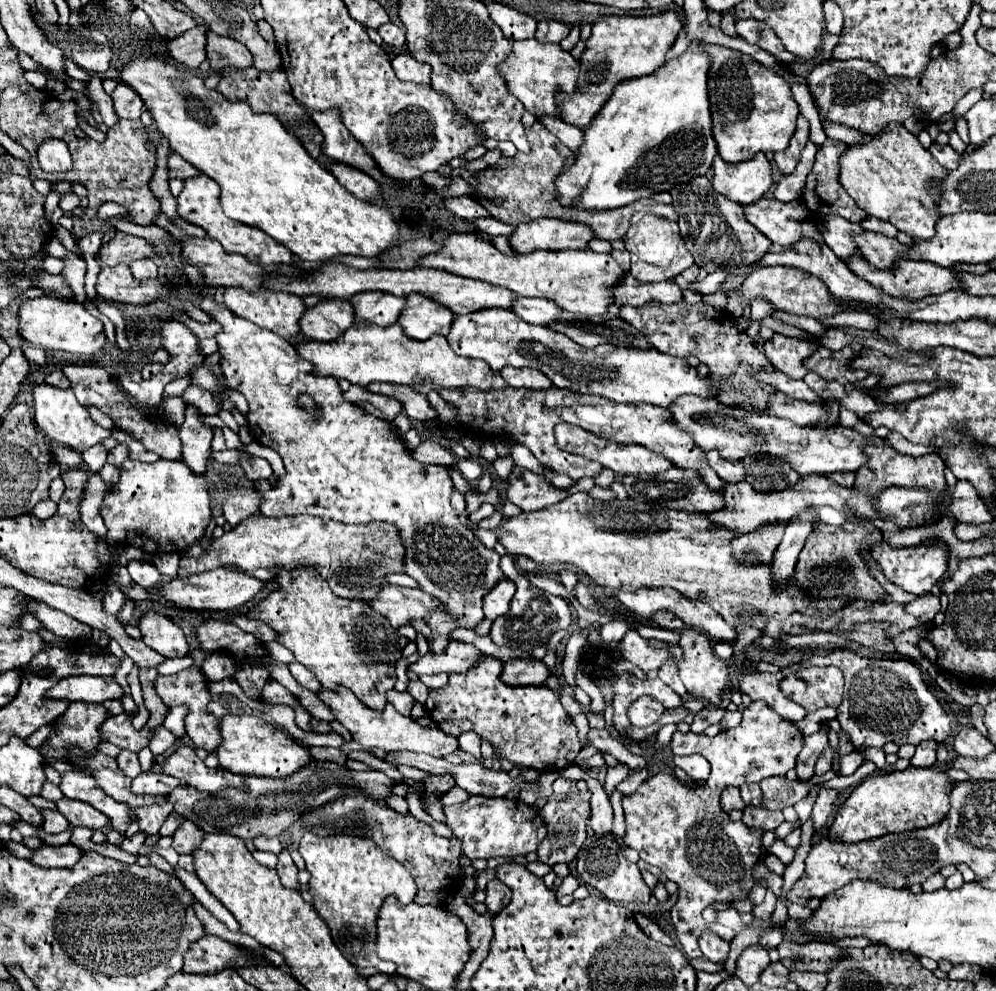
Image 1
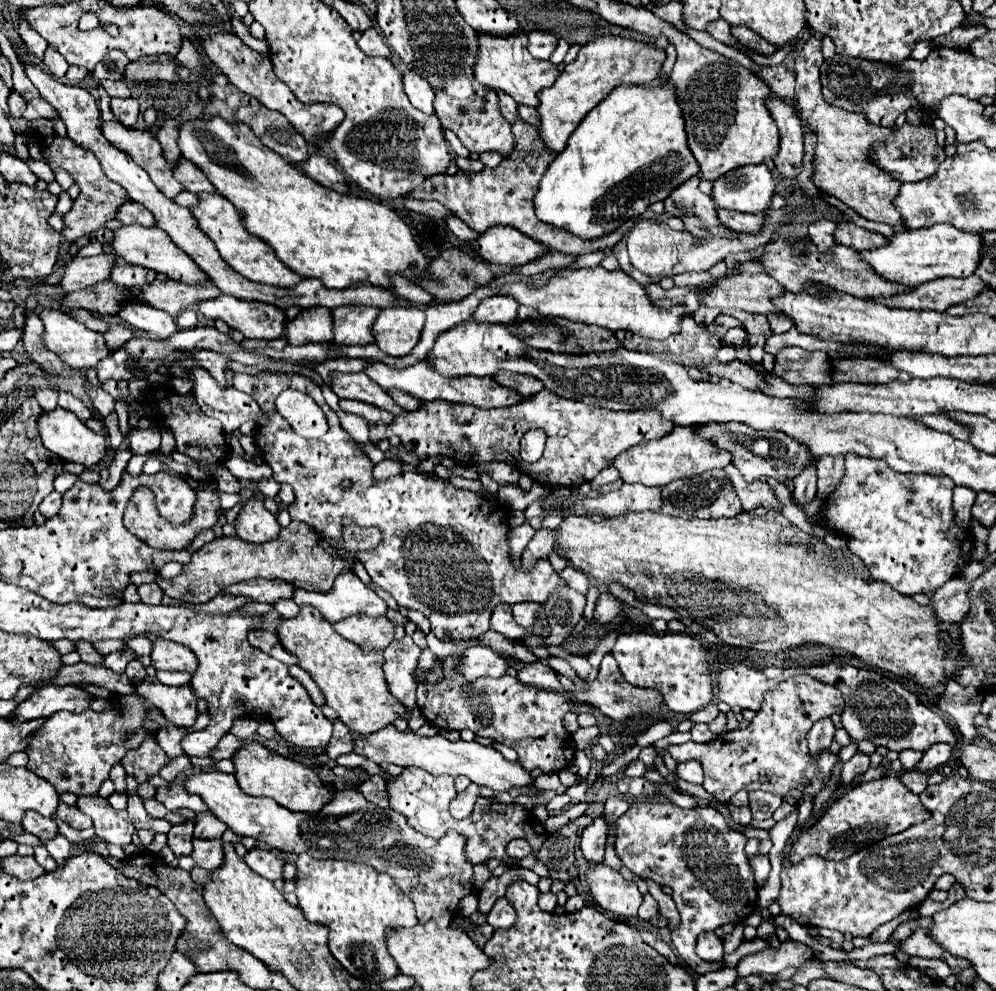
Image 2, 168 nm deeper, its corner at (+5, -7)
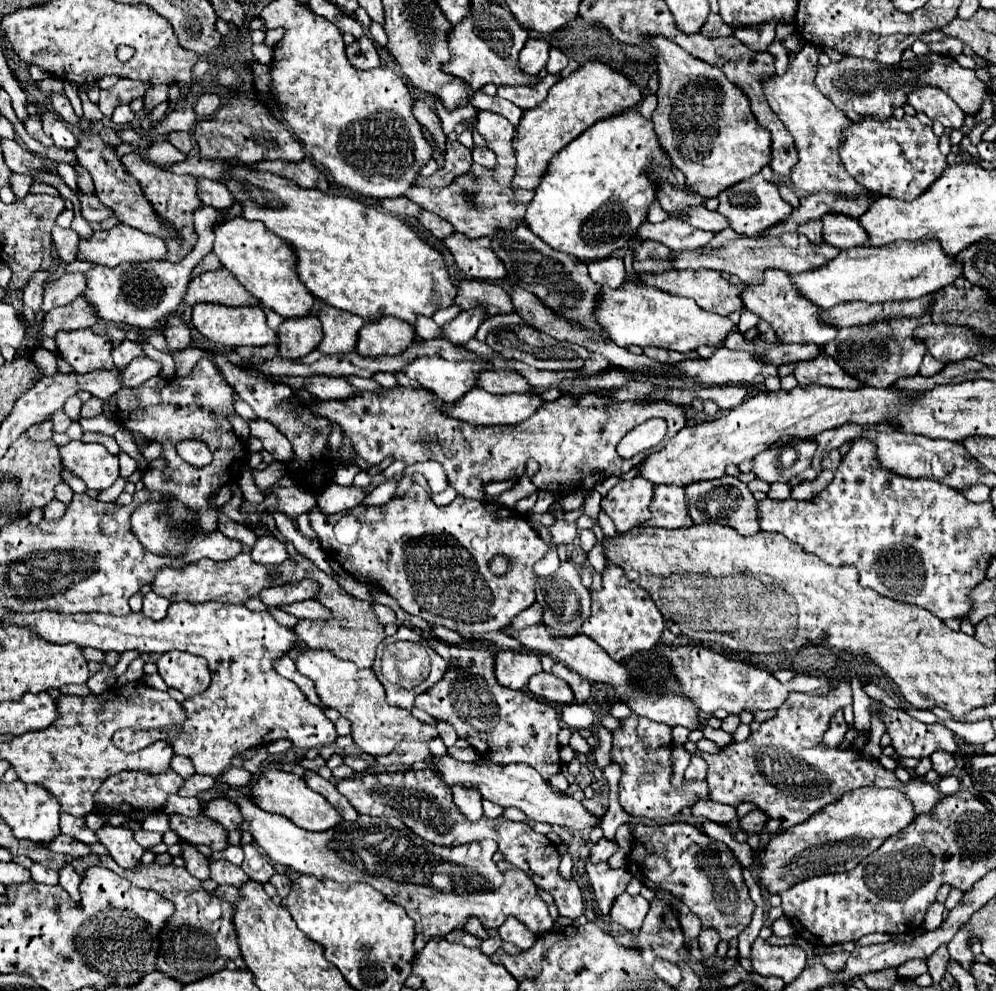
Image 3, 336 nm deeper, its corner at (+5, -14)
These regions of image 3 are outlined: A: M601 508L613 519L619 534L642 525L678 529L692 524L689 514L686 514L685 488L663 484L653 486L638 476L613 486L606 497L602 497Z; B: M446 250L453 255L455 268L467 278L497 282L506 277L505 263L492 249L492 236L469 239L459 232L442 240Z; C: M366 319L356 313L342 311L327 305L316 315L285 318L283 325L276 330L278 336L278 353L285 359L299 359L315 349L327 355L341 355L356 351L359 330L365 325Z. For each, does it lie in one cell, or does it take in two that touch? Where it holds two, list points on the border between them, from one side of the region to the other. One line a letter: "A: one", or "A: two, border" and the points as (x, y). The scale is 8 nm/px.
A: two, border (654, 486), (648, 504), (649, 517), (643, 524)
B: one
C: two, border (317, 316), (321, 323), (322, 331), (322, 339), (316, 346), (317, 348)

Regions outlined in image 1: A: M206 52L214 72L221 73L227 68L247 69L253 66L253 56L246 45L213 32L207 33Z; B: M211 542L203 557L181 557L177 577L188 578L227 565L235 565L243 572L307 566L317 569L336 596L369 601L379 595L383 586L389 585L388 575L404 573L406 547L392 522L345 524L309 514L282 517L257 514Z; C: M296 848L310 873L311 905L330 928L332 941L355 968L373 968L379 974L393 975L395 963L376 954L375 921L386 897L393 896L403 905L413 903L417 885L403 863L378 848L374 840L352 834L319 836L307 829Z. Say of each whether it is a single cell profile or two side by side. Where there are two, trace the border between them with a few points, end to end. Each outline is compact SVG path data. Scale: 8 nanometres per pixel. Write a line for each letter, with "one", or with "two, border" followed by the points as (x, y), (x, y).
A: one
B: one
C: one

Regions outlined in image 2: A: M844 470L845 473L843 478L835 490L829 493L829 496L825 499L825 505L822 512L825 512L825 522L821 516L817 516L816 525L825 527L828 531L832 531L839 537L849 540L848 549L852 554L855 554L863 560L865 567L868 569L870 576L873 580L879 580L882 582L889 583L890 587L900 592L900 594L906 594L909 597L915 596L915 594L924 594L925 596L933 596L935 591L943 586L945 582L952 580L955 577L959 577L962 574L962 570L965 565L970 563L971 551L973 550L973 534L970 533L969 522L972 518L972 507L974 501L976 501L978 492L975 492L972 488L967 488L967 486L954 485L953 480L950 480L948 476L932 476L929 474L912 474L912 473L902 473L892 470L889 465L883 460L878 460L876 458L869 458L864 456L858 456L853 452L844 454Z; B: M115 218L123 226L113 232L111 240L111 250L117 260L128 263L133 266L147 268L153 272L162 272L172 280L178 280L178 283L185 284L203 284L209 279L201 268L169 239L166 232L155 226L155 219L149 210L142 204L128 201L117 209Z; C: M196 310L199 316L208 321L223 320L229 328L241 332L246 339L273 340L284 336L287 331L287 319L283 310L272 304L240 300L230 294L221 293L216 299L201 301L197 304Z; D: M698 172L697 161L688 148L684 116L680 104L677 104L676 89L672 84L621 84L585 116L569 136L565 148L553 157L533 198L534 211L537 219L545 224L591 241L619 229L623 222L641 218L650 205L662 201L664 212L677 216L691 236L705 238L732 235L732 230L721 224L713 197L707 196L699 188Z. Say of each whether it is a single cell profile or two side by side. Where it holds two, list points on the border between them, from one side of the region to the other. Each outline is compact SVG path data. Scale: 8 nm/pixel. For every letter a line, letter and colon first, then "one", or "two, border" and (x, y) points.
A: two, border (956, 485), (952, 493), (952, 510), (955, 521), (961, 527), (967, 529)
B: two, border (123, 225), (138, 223), (142, 226), (154, 226)
C: one
D: two, border (697, 175), (695, 174), (686, 179), (662, 201)

